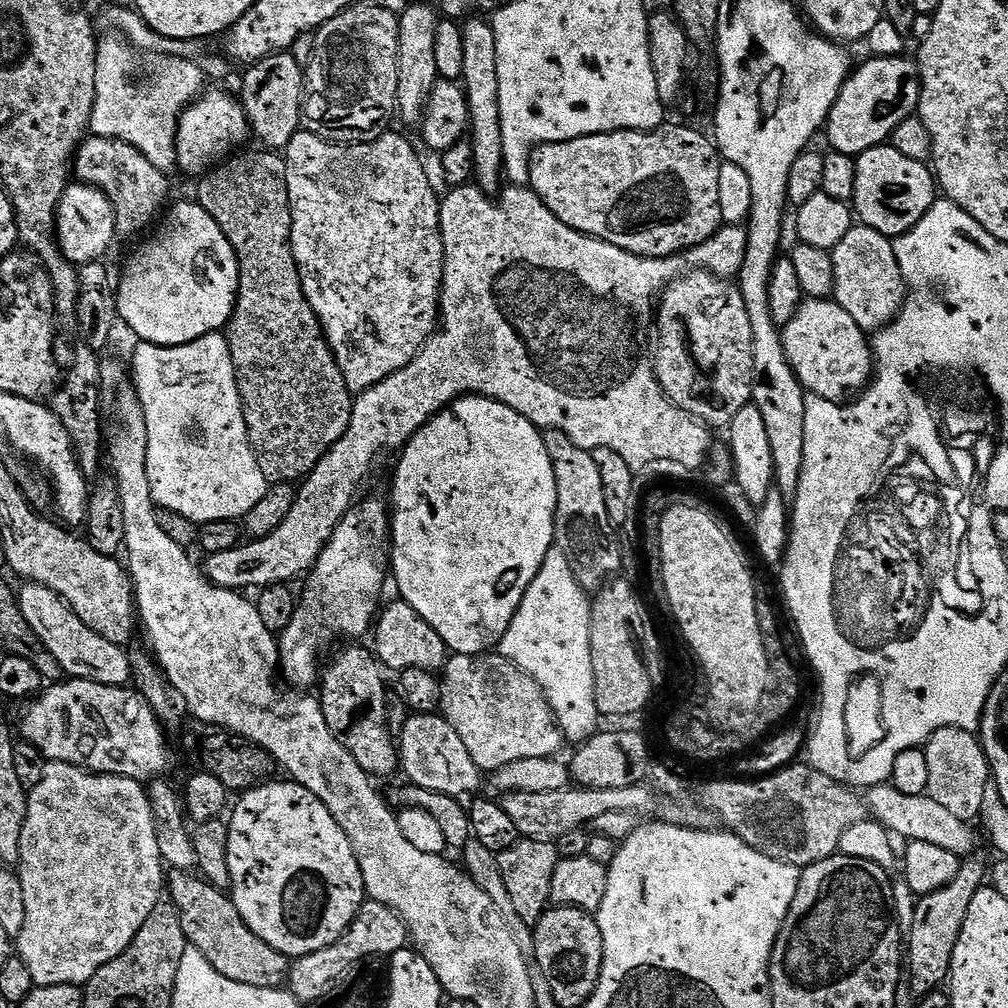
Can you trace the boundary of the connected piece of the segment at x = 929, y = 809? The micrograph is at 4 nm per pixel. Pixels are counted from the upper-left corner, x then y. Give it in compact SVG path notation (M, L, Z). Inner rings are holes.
M892 783L879 784L867 789L866 803L871 819L888 831L893 837L901 836L904 842L930 842L942 850L961 858L973 855L976 848L976 836L972 833L973 825L967 820L950 814L939 802L934 802L927 794L902 794Z

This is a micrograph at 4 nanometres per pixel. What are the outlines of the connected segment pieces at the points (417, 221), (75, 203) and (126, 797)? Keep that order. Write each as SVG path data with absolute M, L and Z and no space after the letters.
M301 130L294 134L287 146L282 150L286 166L286 186L290 194L290 210L292 211L292 253L298 266L298 274L302 282L302 290L320 320L324 337L328 340L330 350L338 362L338 370L342 370L342 378L346 378L346 386L353 394L370 390L378 382L390 378L398 370L416 357L420 347L437 331L440 318L440 287L444 277L444 247L440 233L440 202L432 189L432 180L416 153L416 148L404 136L399 136L395 130L389 130L384 135L372 140L369 144L331 144L314 135L313 132Z
M69 183L56 211L56 242L61 255L77 266L94 264L105 259L104 255L111 250L115 240L118 240L118 233L114 208L106 194L89 184Z
M49 762L46 774L42 774L42 782L38 782L38 786L30 789L28 794L26 826L22 826L18 875L22 882L22 895L26 897L26 923L22 926L22 934L15 937L14 948L30 970L30 978L33 979L35 987L87 984L90 978L94 978L94 974L98 974L98 970L102 970L102 966L106 966L106 962L118 958L118 954L122 954L130 946L130 942L134 942L138 930L142 930L142 922L150 918L150 910L158 906L166 892L166 865L158 850L156 823L150 810L145 785L139 780L131 780L125 776L106 776L98 772L85 772L78 766Z

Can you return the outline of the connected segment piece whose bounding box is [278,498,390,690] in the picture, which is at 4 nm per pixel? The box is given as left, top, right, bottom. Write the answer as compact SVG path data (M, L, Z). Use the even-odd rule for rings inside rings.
M361 499L352 505L350 511L342 518L342 522L334 530L330 542L322 550L318 562L306 577L308 585L304 588L304 596L299 597L294 614L294 622L279 633L280 646L279 671L289 680L287 683L296 690L308 690L312 683L322 676L320 651L327 644L335 642L339 636L364 636L373 631L374 621L378 616L376 603L380 600L380 591L384 588L384 575L390 572L390 508L380 500Z

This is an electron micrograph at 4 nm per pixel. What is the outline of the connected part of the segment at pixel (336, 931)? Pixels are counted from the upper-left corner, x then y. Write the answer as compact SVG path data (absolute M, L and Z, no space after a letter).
M287 782L288 784L276 783L262 784L259 788L252 788L249 792L243 793L237 799L240 801L237 802L236 809L234 809L235 804L231 809L231 812L233 811L232 820L229 819L227 821L230 895L234 906L238 910L238 914L242 914L246 926L250 926L250 930L254 930L254 934L258 938L262 938L262 942L266 942L266 946L274 946L274 950L278 950L289 958L299 958L306 954L314 954L318 950L333 944L352 925L353 920L360 913L360 908L364 905L366 899L366 893L362 870L358 866L358 858L354 858L354 850L352 849L350 838L346 838L342 826L338 826L338 822L334 822L329 817L326 806L322 806L322 802L318 802L318 798L314 798L314 794L310 794L310 790L299 787L294 782Z

